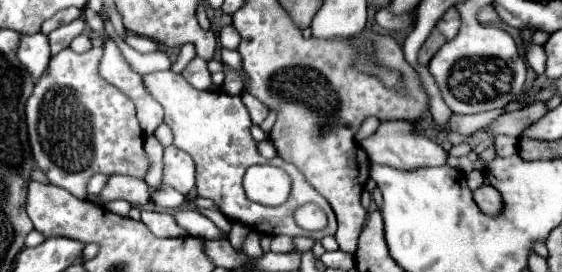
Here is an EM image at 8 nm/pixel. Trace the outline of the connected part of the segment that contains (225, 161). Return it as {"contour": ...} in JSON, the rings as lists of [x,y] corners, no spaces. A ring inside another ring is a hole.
{"contour":[[[170,70],[166,72],[152,72],[144,76],[144,86],[152,94],[156,102],[162,104],[164,108],[164,122],[172,128],[174,132],[174,144],[182,144],[182,148],[194,158],[196,165],[196,189],[199,196],[207,197],[216,203],[220,212],[232,220],[248,226],[250,230],[264,234],[264,236],[278,236],[278,234],[288,234],[288,236],[308,236],[314,240],[320,240],[324,236],[336,234],[336,216],[328,202],[306,182],[302,172],[290,164],[284,162],[282,158],[272,158],[266,160],[258,154],[256,142],[250,136],[250,114],[244,110],[244,104],[240,102],[240,96],[228,96],[224,92],[202,92],[190,86],[182,74],[174,74]],[[254,164],[270,164],[286,170],[292,178],[292,192],[288,200],[282,206],[270,208],[262,206],[256,202],[250,202],[244,194],[242,188],[242,178],[244,170],[254,166]],[[314,202],[318,204],[326,216],[328,216],[328,226],[320,232],[308,232],[300,228],[294,222],[294,210],[302,204]]]}

